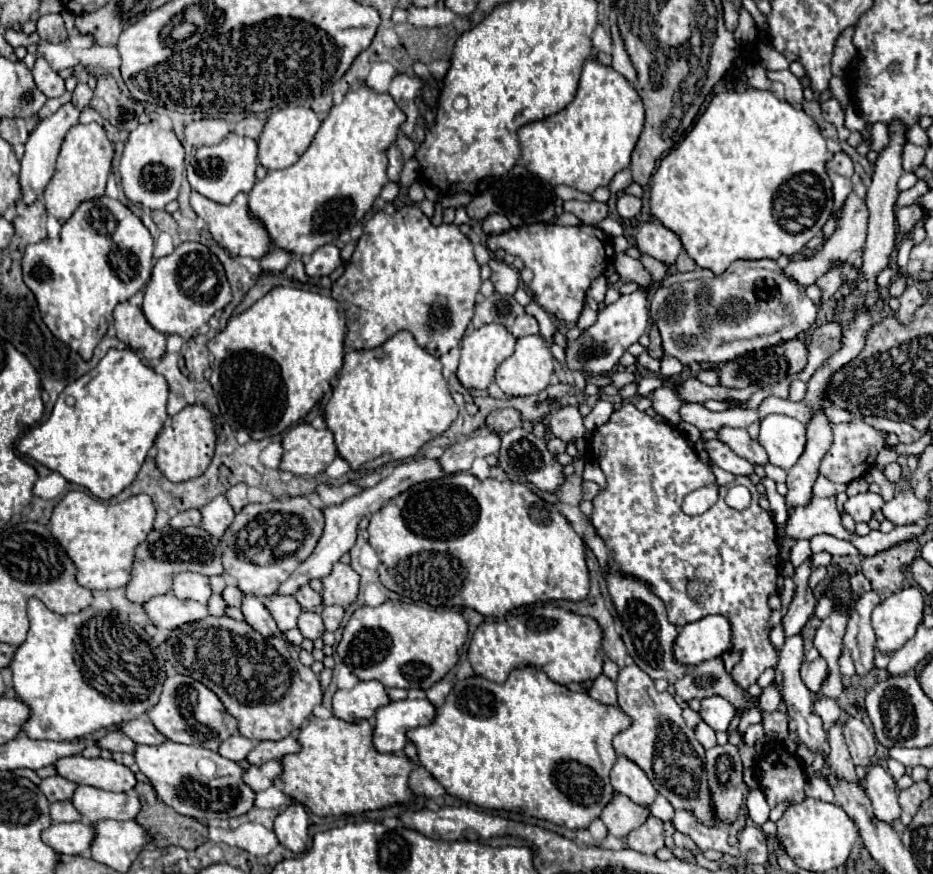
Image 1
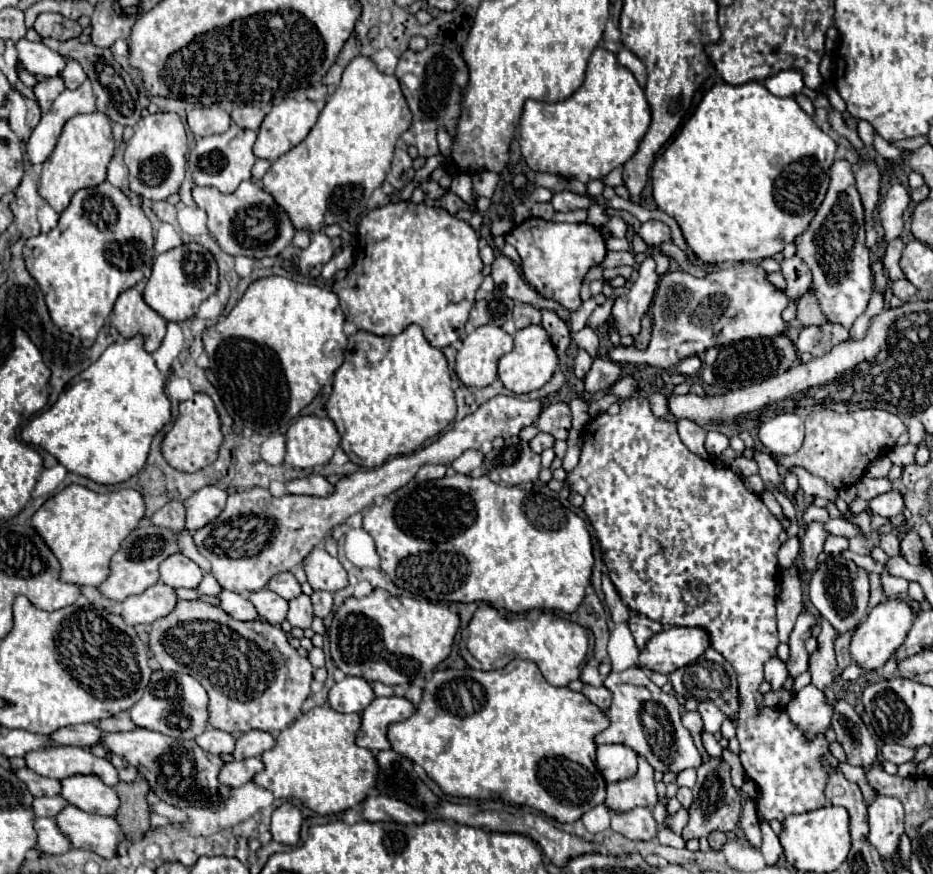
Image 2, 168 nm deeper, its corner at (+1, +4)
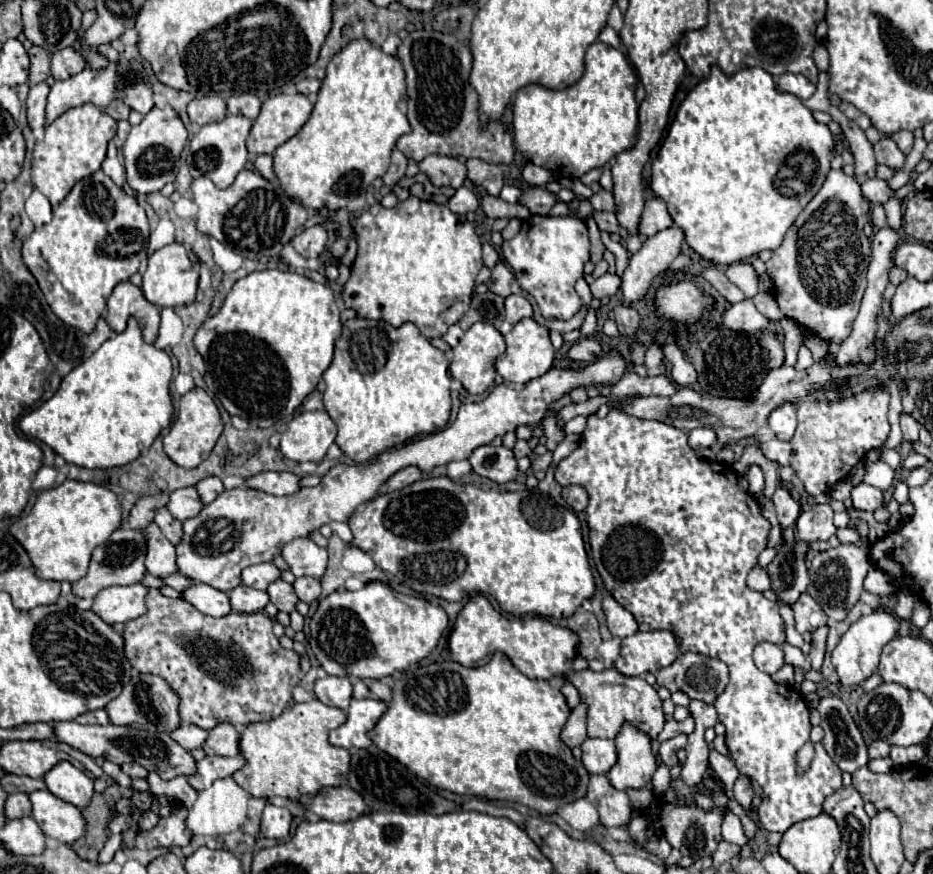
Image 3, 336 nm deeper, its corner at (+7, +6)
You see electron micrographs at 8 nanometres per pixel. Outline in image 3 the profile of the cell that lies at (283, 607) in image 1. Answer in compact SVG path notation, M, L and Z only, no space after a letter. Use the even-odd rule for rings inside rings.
M237 585L235 589L231 589L229 593L229 603L233 611L239 613L255 613L255 611L263 611L265 605L269 603L269 597L265 591L247 587L247 585Z

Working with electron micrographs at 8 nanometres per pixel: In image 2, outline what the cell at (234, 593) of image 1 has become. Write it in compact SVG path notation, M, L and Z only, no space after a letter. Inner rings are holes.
M205 575L201 581L201 587L197 587L197 589L203 595L219 595L223 591L223 587L217 583L217 579L213 575Z

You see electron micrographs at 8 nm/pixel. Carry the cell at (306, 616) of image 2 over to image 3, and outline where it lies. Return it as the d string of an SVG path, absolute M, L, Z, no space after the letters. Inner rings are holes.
M277 579L277 581L269 583L269 587L267 587L267 595L269 595L271 603L273 603L279 611L285 611L285 613L295 611L295 603L299 601L299 599L295 597L293 585L285 583L283 579Z

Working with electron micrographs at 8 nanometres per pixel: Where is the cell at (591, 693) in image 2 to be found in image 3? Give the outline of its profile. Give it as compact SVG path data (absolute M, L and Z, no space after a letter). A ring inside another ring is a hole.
M579 703L571 711L571 715L569 715L569 719L567 719L567 723L565 723L563 731L561 731L561 741L569 749L579 747L587 739L587 731L585 731L585 711L587 711L587 705Z

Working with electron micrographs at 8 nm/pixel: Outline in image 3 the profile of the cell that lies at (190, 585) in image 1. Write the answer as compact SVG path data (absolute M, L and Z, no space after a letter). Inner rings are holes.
M149 523L143 529L147 537L147 559L145 567L153 577L167 577L177 573L177 563L175 563L175 547L165 539L165 535L159 531L155 523Z

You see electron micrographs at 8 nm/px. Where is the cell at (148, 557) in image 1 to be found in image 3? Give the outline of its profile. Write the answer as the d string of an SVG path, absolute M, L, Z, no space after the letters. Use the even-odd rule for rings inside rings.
M117 529L111 533L111 537L99 545L93 551L87 575L81 577L79 581L71 583L73 595L85 599L85 597L95 597L95 593L99 593L99 589L111 587L111 585L135 585L141 581L141 577L145 575L145 551L147 551L147 541L143 537L141 531L135 529Z

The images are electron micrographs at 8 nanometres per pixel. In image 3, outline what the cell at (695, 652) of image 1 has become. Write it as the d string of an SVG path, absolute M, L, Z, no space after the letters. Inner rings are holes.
M637 631L621 641L615 669L625 677L637 677L643 673L657 673L661 667L671 665L677 659L677 641L667 631Z

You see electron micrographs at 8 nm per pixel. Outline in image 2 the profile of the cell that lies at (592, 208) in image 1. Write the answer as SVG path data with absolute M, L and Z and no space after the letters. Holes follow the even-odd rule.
M561 191L561 193L553 195L551 203L553 203L555 211L573 211L573 209L589 209L593 199L587 195L571 193L571 191Z

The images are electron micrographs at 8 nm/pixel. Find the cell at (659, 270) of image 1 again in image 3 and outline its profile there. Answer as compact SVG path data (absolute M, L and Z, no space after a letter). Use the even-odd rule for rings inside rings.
M601 189L589 201L591 201L591 205L593 205L595 211L615 211L615 203L613 203L613 193L611 191Z

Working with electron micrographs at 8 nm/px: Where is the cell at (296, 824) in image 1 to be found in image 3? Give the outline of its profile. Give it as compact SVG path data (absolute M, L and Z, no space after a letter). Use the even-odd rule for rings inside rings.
M267 805L261 817L261 835L269 839L285 839L291 829L291 813L285 807Z

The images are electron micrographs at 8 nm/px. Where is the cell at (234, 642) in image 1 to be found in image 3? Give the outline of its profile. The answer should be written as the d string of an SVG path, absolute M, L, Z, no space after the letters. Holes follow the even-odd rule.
M149 589L145 605L145 615L125 623L125 657L139 673L159 675L169 683L169 687L179 695L179 717L183 723L193 723L207 731L219 723L247 725L255 721L269 721L283 713L283 709L289 705L293 687L299 683L299 655L279 645L277 637L273 635L273 623L265 613L229 613L221 618L209 617L199 613L193 605L187 605L183 599L169 599L161 595L159 589ZM198 638L213 645L207 645L207 649L199 645L199 657L196 657ZM251 667L255 669L255 689L251 689Z

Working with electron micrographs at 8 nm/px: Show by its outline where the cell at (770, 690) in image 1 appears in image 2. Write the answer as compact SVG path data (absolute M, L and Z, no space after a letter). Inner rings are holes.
M773 657L769 663L765 663L765 681L771 685L771 691L777 691L787 681L785 663L779 657Z

